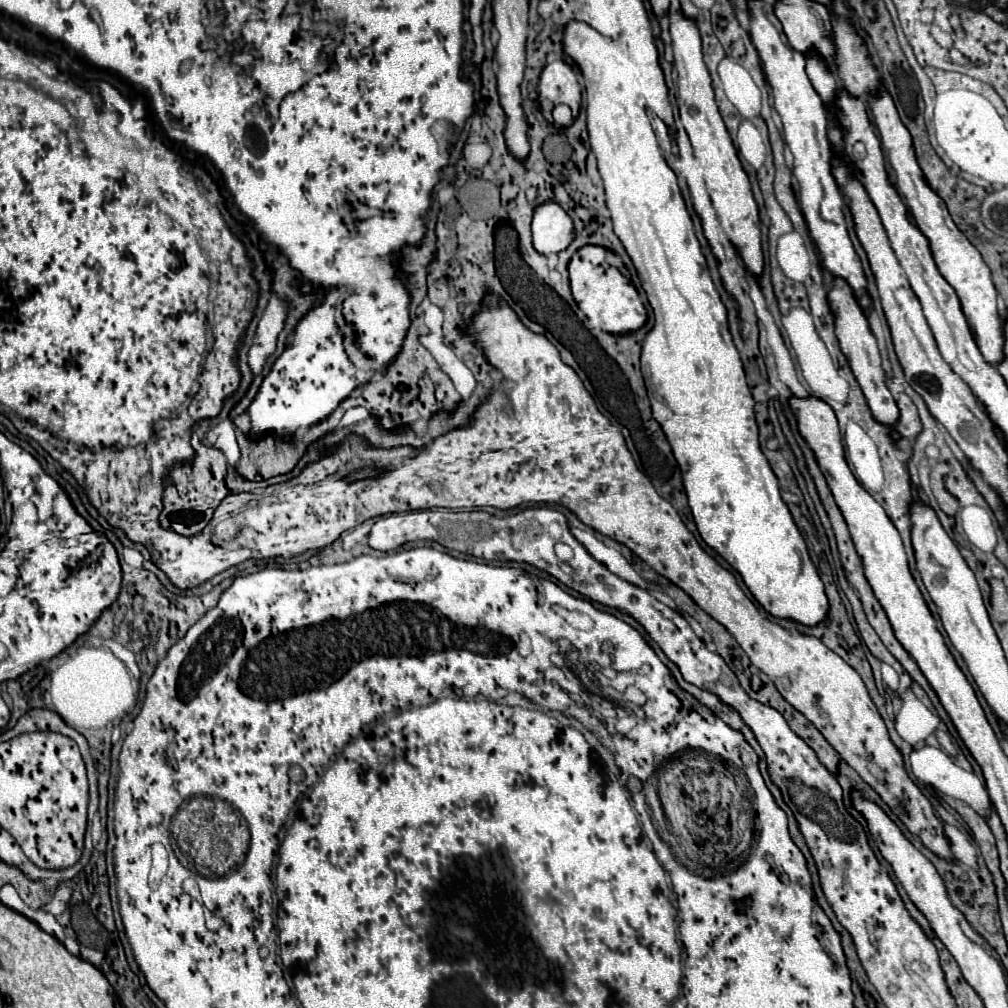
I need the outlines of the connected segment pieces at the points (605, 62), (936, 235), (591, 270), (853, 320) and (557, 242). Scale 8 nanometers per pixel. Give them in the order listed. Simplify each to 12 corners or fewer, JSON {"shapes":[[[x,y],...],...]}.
{"shapes":[[[585,22],[587,130],[655,312],[653,418],[701,538],[769,614],[829,608],[759,448],[727,310],[639,104]],[[889,92],[869,100],[897,190],[957,292],[983,358],[1003,360],[991,270],[925,184]],[[605,248],[569,262],[573,298],[593,326],[619,336],[647,322],[625,270]],[[829,282],[841,350],[873,416],[899,418],[881,354],[851,288]],[[557,202],[533,208],[539,254],[559,254],[575,240],[571,216]]]}

